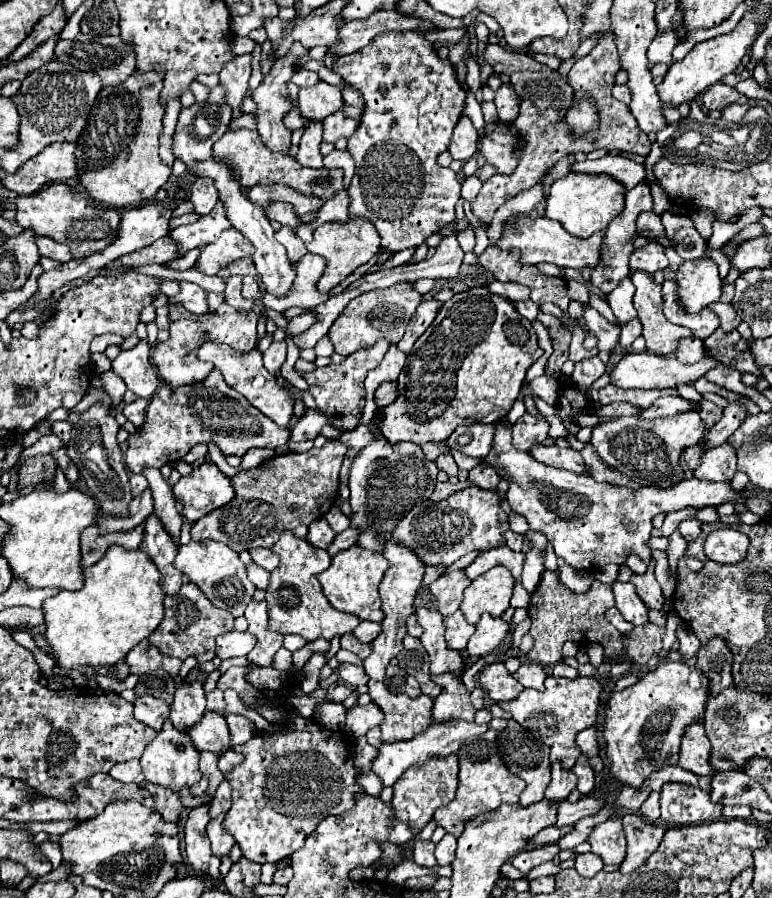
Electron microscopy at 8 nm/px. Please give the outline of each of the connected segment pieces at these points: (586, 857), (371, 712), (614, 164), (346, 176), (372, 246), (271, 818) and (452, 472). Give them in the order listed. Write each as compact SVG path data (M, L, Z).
M593 852L577 854L577 856L575 856L575 870L577 870L583 878L593 878L601 868L603 868L603 860L601 860L597 854L593 854Z
M367 704L367 706L355 706L347 712L347 724L345 724L345 730L359 738L359 736L365 736L365 732L373 726L379 726L383 722L383 712L377 704Z
M605 154L599 160L583 160L571 166L571 172L577 174L605 174L617 180L625 190L635 188L645 178L645 168L637 160L629 160L623 154Z
M333 150L329 156L323 158L325 162L325 168L339 168L343 170L343 186L349 188L351 184L351 178L353 178L353 172L355 172L355 162L351 158L351 154L347 150Z
M351 218L347 224L339 224L339 222L321 224L313 234L313 242L307 244L309 252L321 254L327 260L327 268L317 282L317 290L321 294L327 294L341 280L345 280L349 274L353 274L359 266L369 262L379 252L379 248L381 248L379 234L377 234L375 226L371 226L371 222L367 222L365 218Z
M309 720L307 730L303 732L283 726L279 734L257 734L243 746L235 746L237 752L245 754L245 762L235 766L227 774L227 780L233 788L233 804L223 820L223 826L239 844L243 858L249 858L259 864L279 862L281 858L291 856L303 846L303 842L315 830L319 820L331 814L341 814L343 810L349 810L353 806L353 794L361 788L355 784L357 772L353 768L353 756L341 736L341 732L327 730Z
M441 454L435 462L437 462L437 466L439 466L439 468L443 468L449 476L457 476L459 468L457 468L457 464L455 464L455 460L453 460L453 456L451 456L451 454Z

